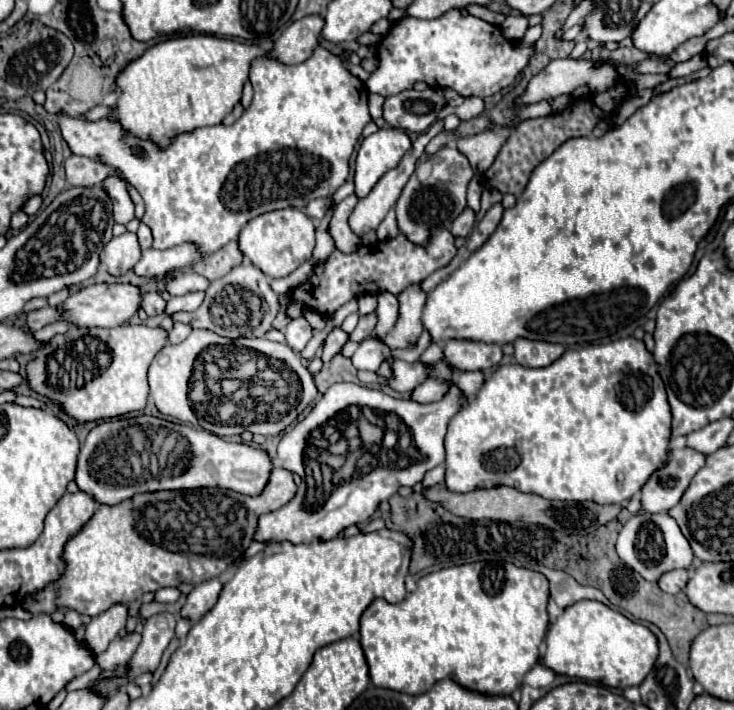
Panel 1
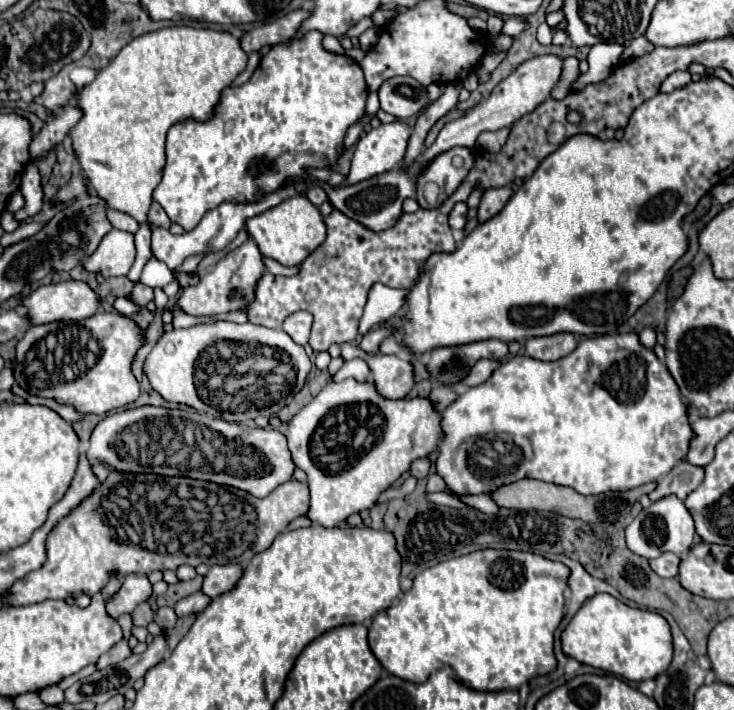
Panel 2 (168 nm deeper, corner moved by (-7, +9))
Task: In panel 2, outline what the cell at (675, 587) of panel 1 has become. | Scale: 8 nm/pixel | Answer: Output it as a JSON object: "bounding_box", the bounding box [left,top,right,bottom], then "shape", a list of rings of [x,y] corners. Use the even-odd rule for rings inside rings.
{"bounding_box":[648,553,680,577],"shape":[[[662,553],[660,557],[650,559],[648,563],[650,563],[650,569],[656,571],[660,577],[676,577],[680,557],[674,553]]]}

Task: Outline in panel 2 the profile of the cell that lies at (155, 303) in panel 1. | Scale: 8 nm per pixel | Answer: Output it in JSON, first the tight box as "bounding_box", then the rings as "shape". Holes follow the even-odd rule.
{"bounding_box":[130,283,154,307],"shape":[[[142,283],[134,285],[134,289],[130,293],[130,301],[134,301],[140,307],[146,307],[146,303],[152,301],[152,299],[154,299],[154,289],[150,289],[150,287],[142,285]]]}

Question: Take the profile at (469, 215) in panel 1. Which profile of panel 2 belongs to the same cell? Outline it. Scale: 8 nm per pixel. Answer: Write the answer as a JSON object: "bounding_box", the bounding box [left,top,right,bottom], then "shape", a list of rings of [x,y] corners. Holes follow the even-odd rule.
{"bounding_box":[448,203,468,231],"shape":[[[456,203],[448,215],[448,225],[452,231],[462,231],[464,225],[466,225],[466,213],[468,213],[468,207],[466,203]]]}

